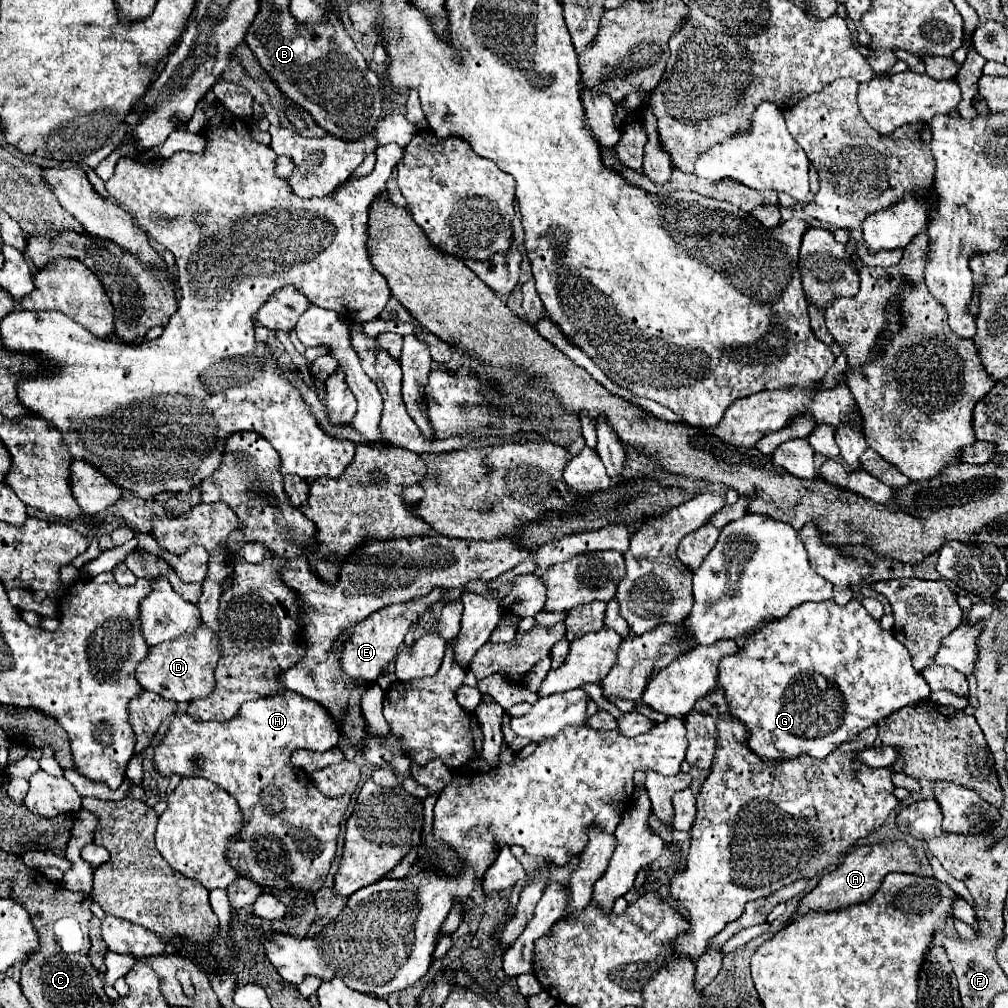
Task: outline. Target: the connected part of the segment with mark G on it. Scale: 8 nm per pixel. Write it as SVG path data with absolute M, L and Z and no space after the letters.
M851 598L845 606L839 606L833 600L827 600L827 602L805 602L805 604L797 606L795 610L791 610L791 614L787 614L787 616L775 620L775 622L765 624L759 632L753 632L747 638L745 646L737 654L725 656L721 660L721 664L719 664L719 686L725 692L725 698L727 698L727 704L729 704L731 714L735 718L739 718L751 730L749 748L759 758L763 758L763 760L787 760L787 758L795 758L799 754L811 754L813 758L825 758L841 742L847 742L847 740L857 738L859 732L863 732L865 728L881 722L883 718L887 718L887 714L891 714L891 712L895 712L895 710L899 710L903 706L929 700L929 694L931 694L931 688L929 688L927 680L911 666L911 654L909 654L909 650L903 644L899 644L899 640L891 632L885 632L881 628L879 620L875 620L861 606L861 602L857 598Z

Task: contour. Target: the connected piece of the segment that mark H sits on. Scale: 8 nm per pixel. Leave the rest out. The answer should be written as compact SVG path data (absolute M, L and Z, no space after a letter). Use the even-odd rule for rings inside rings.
M287 690L273 698L245 702L239 714L227 722L195 722L187 714L175 714L167 734L163 736L163 742L155 748L155 768L163 776L203 776L219 784L239 802L245 824L241 840L231 846L227 856L231 864L241 872L241 876L249 876L263 888L305 888L317 892L323 886L335 858L335 846L341 830L341 820L349 806L349 796L323 796L313 786L307 772L295 768L290 758L295 748L329 750L337 746L337 740L339 730L335 728L335 720L327 714L327 710L323 710L317 702L309 698ZM193 758L199 758L199 770L191 768Z

